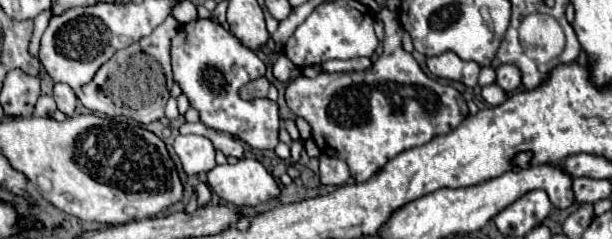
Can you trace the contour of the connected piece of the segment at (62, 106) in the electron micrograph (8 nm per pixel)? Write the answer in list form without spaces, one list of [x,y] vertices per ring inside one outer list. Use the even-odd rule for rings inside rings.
[[[55,84],[53,86],[53,98],[57,102],[57,108],[63,114],[71,116],[75,112],[75,108],[77,108],[77,96],[75,96],[75,92],[73,92],[71,86],[67,86],[67,84]]]

